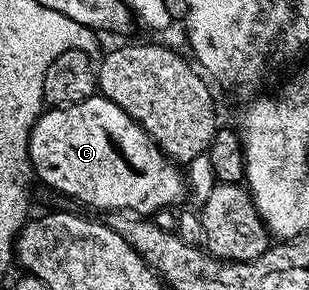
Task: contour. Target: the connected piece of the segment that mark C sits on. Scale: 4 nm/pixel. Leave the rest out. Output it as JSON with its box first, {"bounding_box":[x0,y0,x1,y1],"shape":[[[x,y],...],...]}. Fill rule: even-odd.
{"bounding_box":[27,95,188,215],"shape":[[[102,95],[40,113],[31,128],[27,156],[31,158],[34,176],[38,180],[40,177],[49,188],[91,209],[107,209],[108,214],[126,211],[132,215],[155,215],[151,213],[177,204],[188,192],[180,166],[164,157],[162,149],[134,119],[117,107],[117,103]]]}

